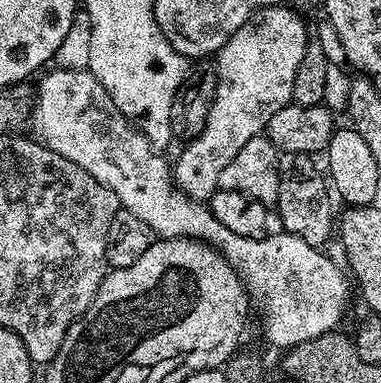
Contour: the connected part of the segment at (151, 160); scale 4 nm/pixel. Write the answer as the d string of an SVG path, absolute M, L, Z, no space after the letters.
M57 66L52 70L53 72L45 71L39 77L40 85L35 85L34 88L30 132L32 130L31 135L37 144L46 145L54 154L62 154L62 158L74 162L74 166L82 166L82 170L86 170L86 174L102 182L102 186L114 190L121 209L134 214L134 218L142 218L149 232L157 237L170 240L199 240L200 243L219 252L238 274L255 311L256 308L260 311L260 324L264 327L264 336L274 347L287 350L302 342L310 342L310 338L325 336L327 332L341 327L340 319L343 318L344 307L348 304L350 280L342 268L340 273L339 266L324 253L324 250L310 246L310 242L302 242L302 238L283 230L266 234L260 240L242 238L226 230L222 222L212 217L212 211L207 203L192 200L174 187L169 161L164 161L160 157L163 155L117 112L110 94L106 94L106 90L92 77L91 72L82 69L62 69Z

